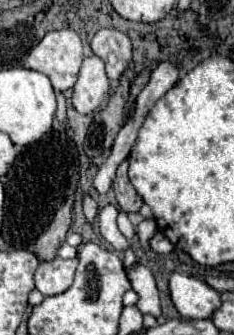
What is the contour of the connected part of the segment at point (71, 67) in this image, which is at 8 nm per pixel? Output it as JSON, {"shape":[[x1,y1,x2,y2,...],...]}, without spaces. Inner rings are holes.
{"shape":[[71,29,49,31,35,49,25,57,23,65,45,73,53,89,67,91,75,85,83,61,81,39]]}

